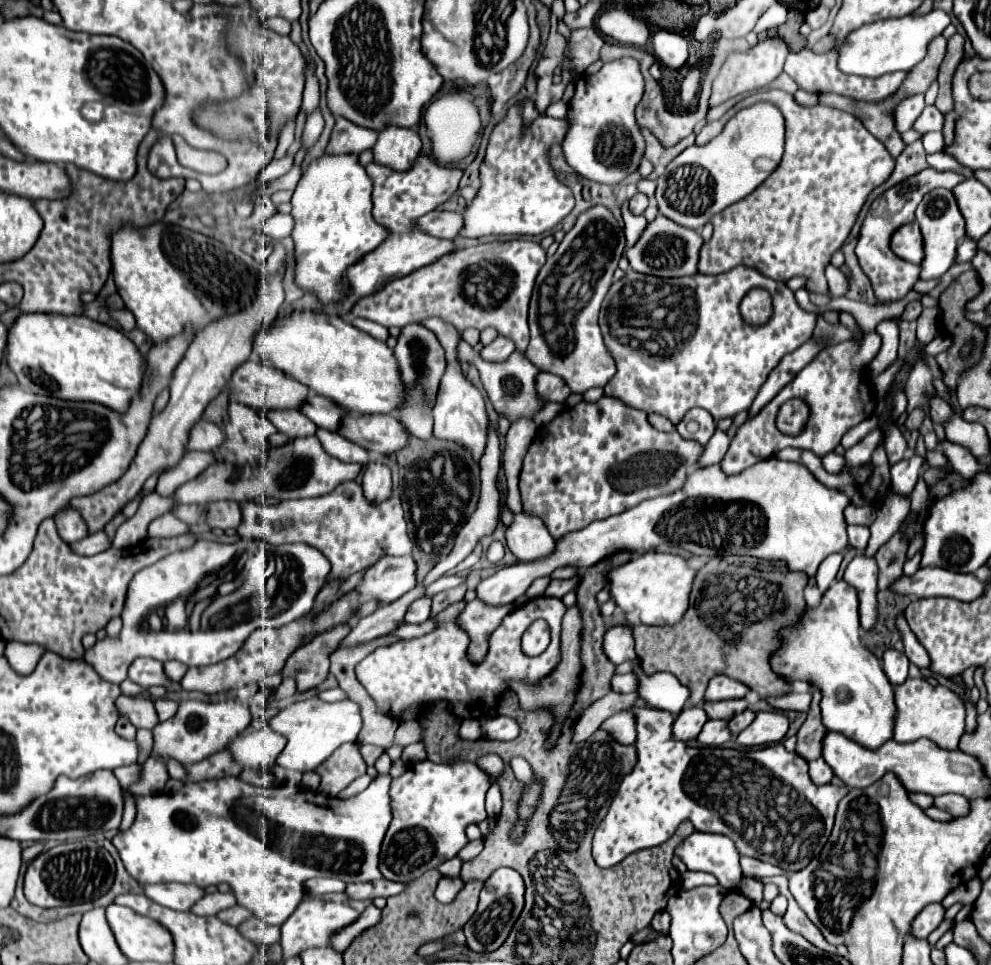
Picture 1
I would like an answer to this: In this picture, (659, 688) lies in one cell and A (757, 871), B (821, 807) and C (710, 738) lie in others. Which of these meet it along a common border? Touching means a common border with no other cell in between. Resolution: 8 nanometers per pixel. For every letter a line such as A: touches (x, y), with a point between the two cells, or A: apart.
A: apart
B: touches (661, 709)
C: apart

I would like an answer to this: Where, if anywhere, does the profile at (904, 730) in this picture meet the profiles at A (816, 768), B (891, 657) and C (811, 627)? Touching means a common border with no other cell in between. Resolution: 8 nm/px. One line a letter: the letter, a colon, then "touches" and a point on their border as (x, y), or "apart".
A: apart
B: touches (901, 682)
C: touches (895, 711)

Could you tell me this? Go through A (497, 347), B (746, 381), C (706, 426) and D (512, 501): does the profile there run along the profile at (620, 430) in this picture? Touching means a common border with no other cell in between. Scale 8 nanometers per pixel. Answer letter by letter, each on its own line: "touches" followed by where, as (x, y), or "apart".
A: apart
B: touches (625, 403)
C: touches (688, 439)
D: touches (520, 469)

